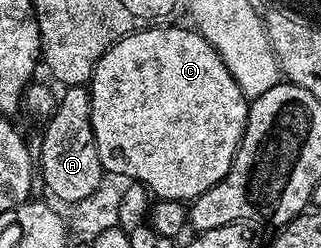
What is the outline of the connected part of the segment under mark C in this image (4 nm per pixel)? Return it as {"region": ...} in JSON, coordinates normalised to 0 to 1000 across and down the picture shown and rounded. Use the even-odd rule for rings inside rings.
{"region":[[[511,97],[474,105],[464,121],[442,121],[424,137],[405,137],[380,153],[364,177],[352,177],[315,226],[315,242],[299,258],[293,290],[283,298],[277,359],[283,371],[283,496],[290,500],[290,565],[302,565],[302,629],[315,645],[324,690],[336,706],[386,702],[408,718],[430,746],[455,758],[486,802],[523,798],[526,806],[604,806],[620,798],[651,758],[664,758],[713,694],[713,677],[732,641],[732,617],[745,593],[745,569],[757,556],[757,536],[769,512],[769,435],[776,403],[751,371],[738,323],[701,274],[688,226],[620,137],[617,117],[567,121],[545,97]]]}

